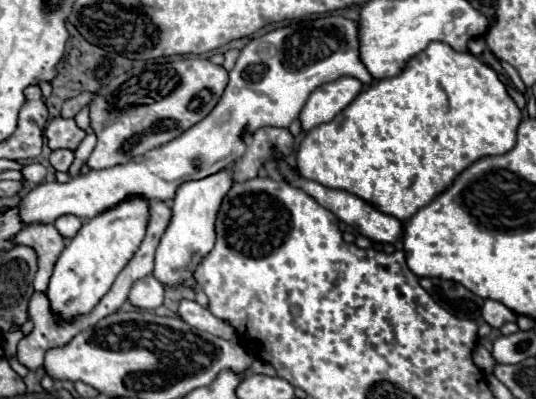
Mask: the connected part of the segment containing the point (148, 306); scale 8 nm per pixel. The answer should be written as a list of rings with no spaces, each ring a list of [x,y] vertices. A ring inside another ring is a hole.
[[[154,276],[142,278],[132,286],[128,300],[142,310],[154,310],[164,302],[164,286]]]

